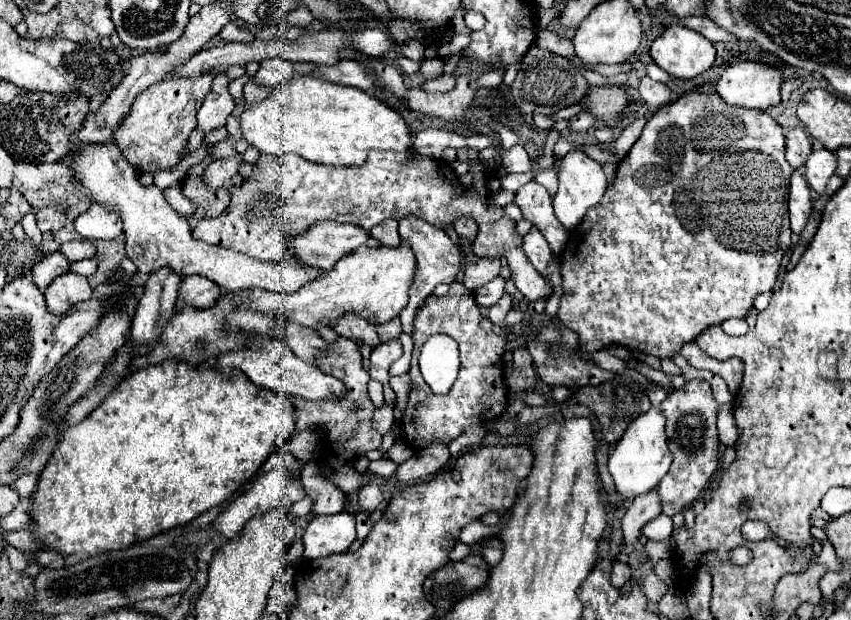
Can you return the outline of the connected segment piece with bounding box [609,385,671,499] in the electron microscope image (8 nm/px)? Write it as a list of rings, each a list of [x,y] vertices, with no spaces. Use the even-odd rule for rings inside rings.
[[[653,385],[649,389],[651,409],[629,425],[629,431],[625,431],[625,435],[615,443],[615,449],[609,457],[609,473],[613,475],[619,495],[625,499],[633,499],[655,489],[671,467],[671,451],[665,439],[665,415],[661,411],[661,401],[665,401],[665,397],[667,393],[663,387]]]

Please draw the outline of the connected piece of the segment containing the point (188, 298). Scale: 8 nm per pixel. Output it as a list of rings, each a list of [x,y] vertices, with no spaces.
[[[193,275],[185,277],[181,281],[179,297],[177,297],[177,311],[183,307],[195,307],[195,309],[209,309],[215,305],[215,299],[219,297],[219,285],[209,281],[207,277]]]

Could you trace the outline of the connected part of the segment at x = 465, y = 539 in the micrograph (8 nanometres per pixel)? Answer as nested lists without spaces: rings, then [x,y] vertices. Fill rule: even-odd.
[[[473,521],[473,523],[469,523],[469,525],[465,525],[465,527],[461,529],[459,541],[465,543],[465,545],[473,545],[473,543],[485,539],[485,535],[489,537],[489,535],[495,535],[495,533],[497,533],[495,527],[487,527],[487,525],[483,525],[481,521]]]

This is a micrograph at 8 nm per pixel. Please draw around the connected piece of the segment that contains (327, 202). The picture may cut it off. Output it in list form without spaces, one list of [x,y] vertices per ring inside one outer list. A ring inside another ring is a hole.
[[[371,151],[371,153],[369,153],[369,159],[367,159],[363,165],[357,165],[357,167],[327,167],[327,165],[323,165],[323,163],[309,163],[307,159],[301,159],[299,155],[283,155],[283,157],[269,157],[269,155],[263,155],[263,159],[257,161],[257,171],[255,171],[255,175],[253,175],[251,179],[245,179],[243,185],[231,187],[229,191],[231,191],[231,203],[229,203],[229,207],[227,207],[219,217],[215,217],[215,219],[201,219],[201,221],[197,221],[197,225],[191,229],[191,235],[193,235],[195,239],[205,239],[205,243],[209,243],[209,245],[231,247],[231,249],[237,249],[237,251],[241,251],[241,253],[247,253],[249,257],[257,257],[257,259],[261,259],[261,261],[293,261],[293,263],[297,263],[297,259],[293,259],[293,255],[291,255],[291,251],[289,251],[289,247],[287,247],[287,239],[291,239],[291,237],[297,235],[299,231],[305,231],[305,229],[309,227],[309,223],[317,221],[317,219],[333,219],[333,221],[339,221],[339,223],[353,223],[353,225],[357,225],[357,227],[369,231],[373,225],[377,225],[377,223],[381,223],[381,221],[385,221],[385,219],[401,219],[401,217],[405,217],[405,215],[409,215],[409,213],[413,213],[413,215],[417,215],[417,217],[421,217],[421,219],[425,219],[425,221],[429,221],[429,223],[433,223],[433,225],[437,225],[437,227],[443,227],[445,223],[453,223],[453,219],[455,219],[457,215],[469,215],[469,217],[473,217],[473,219],[477,221],[477,225],[479,225],[479,233],[477,233],[477,255],[479,255],[479,257],[507,257],[509,267],[511,267],[511,279],[515,281],[517,289],[519,289],[529,301],[547,299],[547,297],[553,295],[553,287],[535,271],[535,267],[529,263],[529,259],[527,259],[525,253],[521,251],[521,237],[517,237],[517,235],[513,233],[513,231],[515,231],[515,221],[511,221],[509,217],[505,217],[501,207],[491,207],[489,201],[487,201],[487,199],[481,199],[471,187],[465,189],[465,187],[459,183],[455,171],[449,167],[449,163],[447,163],[447,161],[441,161],[441,159],[437,161],[437,159],[431,159],[431,157],[423,157],[423,155],[415,153],[415,151],[403,151],[403,153],[395,153],[395,151]]]

